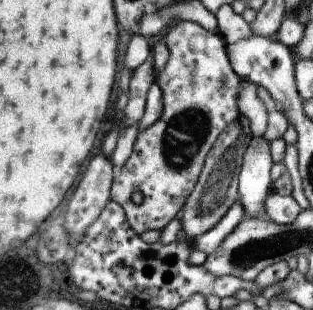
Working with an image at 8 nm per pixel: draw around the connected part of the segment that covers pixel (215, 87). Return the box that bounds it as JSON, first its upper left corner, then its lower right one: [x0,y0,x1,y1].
[113,21,241,235]

